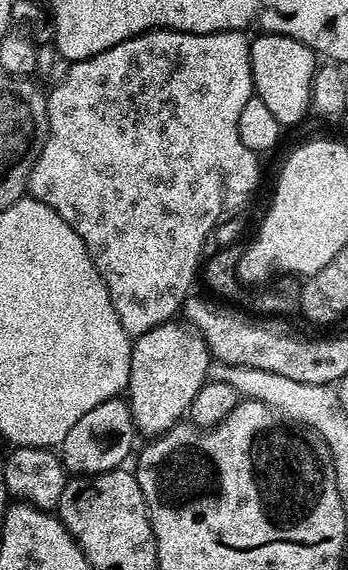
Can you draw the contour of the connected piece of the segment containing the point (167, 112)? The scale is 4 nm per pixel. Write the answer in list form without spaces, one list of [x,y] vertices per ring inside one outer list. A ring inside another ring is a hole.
[[[148,30],[146,34],[139,34],[136,38],[125,40],[121,44],[117,44],[113,48],[109,48],[105,52],[101,52],[97,56],[93,56],[84,62],[76,62],[70,67],[71,70],[52,90],[47,94],[47,139],[43,142],[41,152],[37,156],[37,160],[31,169],[31,175],[27,181],[27,194],[35,198],[41,204],[45,204],[49,208],[53,208],[53,212],[57,212],[57,216],[61,216],[61,220],[65,220],[65,224],[69,224],[69,228],[73,228],[73,232],[77,232],[77,236],[81,236],[81,240],[87,245],[89,256],[93,260],[93,264],[97,268],[97,272],[101,276],[101,280],[105,284],[105,288],[111,297],[113,308],[117,312],[117,320],[121,322],[121,328],[125,330],[128,336],[138,336],[149,332],[154,326],[159,326],[162,322],[170,322],[176,317],[175,314],[180,309],[184,309],[185,303],[192,293],[191,285],[197,282],[197,275],[201,270],[201,263],[204,261],[205,242],[210,236],[216,225],[224,220],[225,215],[231,216],[239,210],[251,198],[251,193],[259,186],[259,162],[260,155],[254,154],[249,148],[245,148],[245,144],[241,144],[241,136],[237,136],[237,119],[241,116],[241,108],[245,108],[245,100],[253,97],[255,85],[253,84],[253,76],[251,75],[251,38],[241,30],[226,30],[225,32],[217,32],[216,34],[186,34],[180,30]]]

